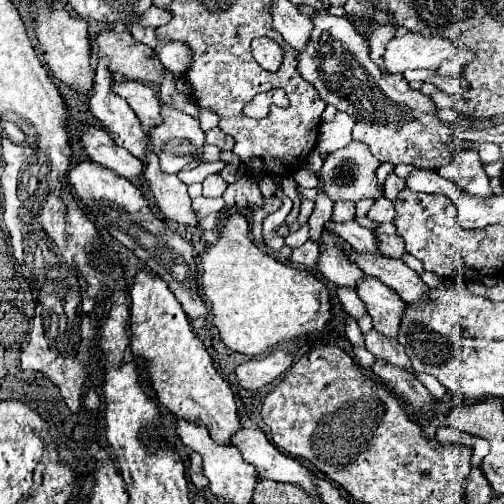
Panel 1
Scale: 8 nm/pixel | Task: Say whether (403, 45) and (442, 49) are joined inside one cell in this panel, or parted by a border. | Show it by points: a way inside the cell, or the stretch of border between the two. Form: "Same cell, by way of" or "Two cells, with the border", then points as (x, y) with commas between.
Same cell, by way of (422, 42)

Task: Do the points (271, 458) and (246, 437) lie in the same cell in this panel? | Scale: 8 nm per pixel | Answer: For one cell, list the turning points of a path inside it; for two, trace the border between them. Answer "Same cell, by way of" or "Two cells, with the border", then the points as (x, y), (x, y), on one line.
Same cell, by way of (259, 447)

